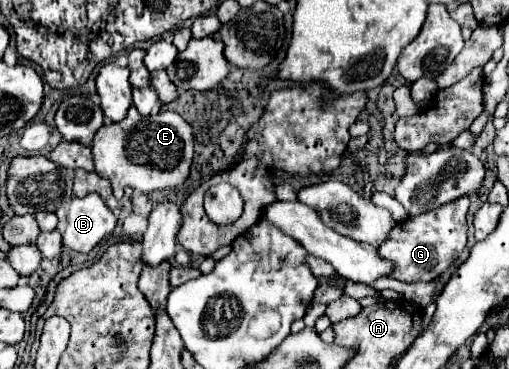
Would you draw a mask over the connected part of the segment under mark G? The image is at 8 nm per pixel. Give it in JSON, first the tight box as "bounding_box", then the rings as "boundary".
{"bounding_box":[379,197,469,283],"boundary":[[[461,197],[441,209],[433,209],[433,213],[423,213],[421,217],[409,217],[407,221],[397,223],[389,233],[389,241],[379,247],[381,257],[397,261],[397,273],[393,273],[393,277],[407,283],[431,281],[447,271],[467,245],[467,209],[469,197]]]}

